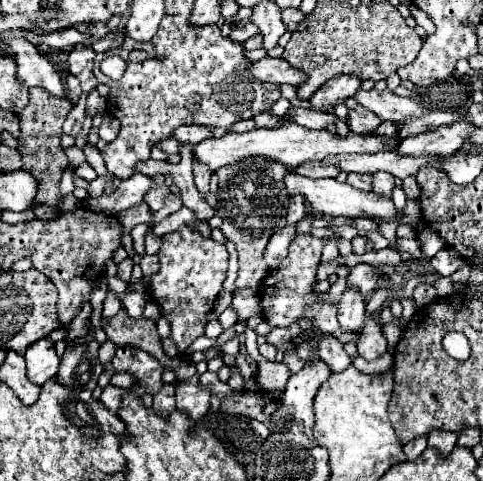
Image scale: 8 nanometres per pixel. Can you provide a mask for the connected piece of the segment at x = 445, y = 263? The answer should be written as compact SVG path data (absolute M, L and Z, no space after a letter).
M444 248L444 250L440 250L430 262L432 262L434 270L436 270L440 276L450 276L450 274L454 274L460 266L466 264L466 258L462 258L462 256L460 256L456 250L452 250L452 248Z

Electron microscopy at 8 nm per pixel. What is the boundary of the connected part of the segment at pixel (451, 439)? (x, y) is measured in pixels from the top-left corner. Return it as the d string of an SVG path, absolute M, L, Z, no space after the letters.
M434 430L428 434L428 448L436 448L440 452L440 456L446 458L452 452L452 448L456 446L456 440L458 440L458 434L454 434L454 432Z

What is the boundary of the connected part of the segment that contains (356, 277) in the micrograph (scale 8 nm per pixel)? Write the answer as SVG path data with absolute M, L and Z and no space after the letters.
M358 264L350 270L348 278L346 278L346 286L354 288L360 296L368 296L374 288L376 288L376 280L378 280L378 272L368 266L368 264Z

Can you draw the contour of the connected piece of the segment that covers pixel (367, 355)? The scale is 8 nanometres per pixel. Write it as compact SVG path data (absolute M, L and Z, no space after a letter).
M368 318L362 334L360 334L360 342L358 342L358 354L364 360L376 360L386 352L386 338L382 336L382 322L380 318Z

